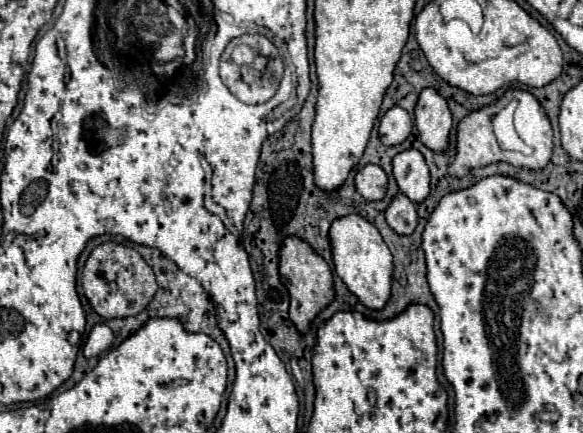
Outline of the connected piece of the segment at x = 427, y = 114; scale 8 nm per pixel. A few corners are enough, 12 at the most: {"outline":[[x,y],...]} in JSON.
{"outline":[[426,87],[414,115],[420,141],[444,151],[452,129],[446,99]]}

